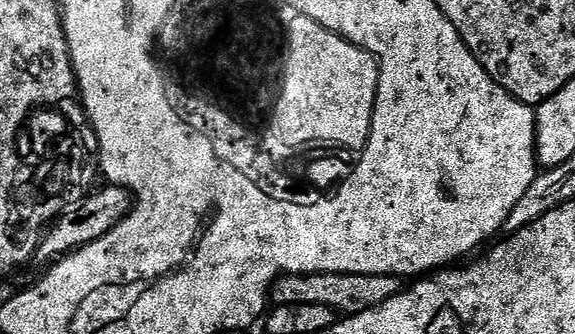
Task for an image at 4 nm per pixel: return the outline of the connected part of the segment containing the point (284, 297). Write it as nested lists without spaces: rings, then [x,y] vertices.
[[[348,272],[283,274],[270,287],[268,298],[274,306],[324,304],[324,308],[332,308],[339,315],[349,316],[368,312],[368,308],[376,308],[384,304],[384,300],[392,300],[392,296],[396,296],[403,288],[403,279],[397,278],[395,274],[349,274]]]

